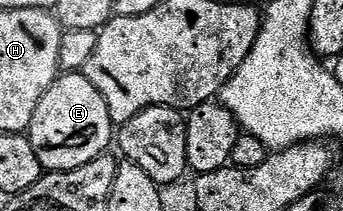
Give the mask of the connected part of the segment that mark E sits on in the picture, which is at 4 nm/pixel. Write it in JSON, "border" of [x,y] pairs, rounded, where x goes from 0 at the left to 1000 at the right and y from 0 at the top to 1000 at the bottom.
{"border":[[[201,336],[195,351],[166,355],[160,389],[140,412],[99,521],[99,559],[76,640],[87,692],[99,692],[99,730],[111,730],[111,768],[122,791],[143,815],[201,815],[318,716],[315,678],[324,664],[329,678],[332,664],[332,592],[321,521],[309,502],[309,464],[286,445],[286,427],[257,384],[254,360],[230,336]]]}

